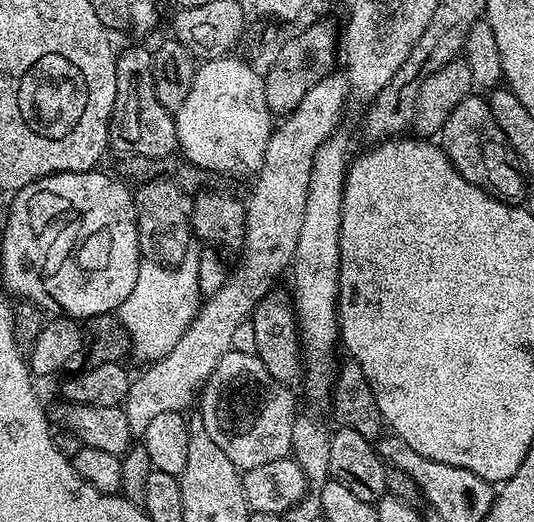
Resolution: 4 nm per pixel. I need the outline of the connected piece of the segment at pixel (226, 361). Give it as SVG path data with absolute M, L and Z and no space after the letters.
M230 351L214 366L214 374L210 374L199 393L199 427L214 438L214 443L238 469L283 460L292 451L294 422L298 415L292 391L289 385L275 380L256 355Z

